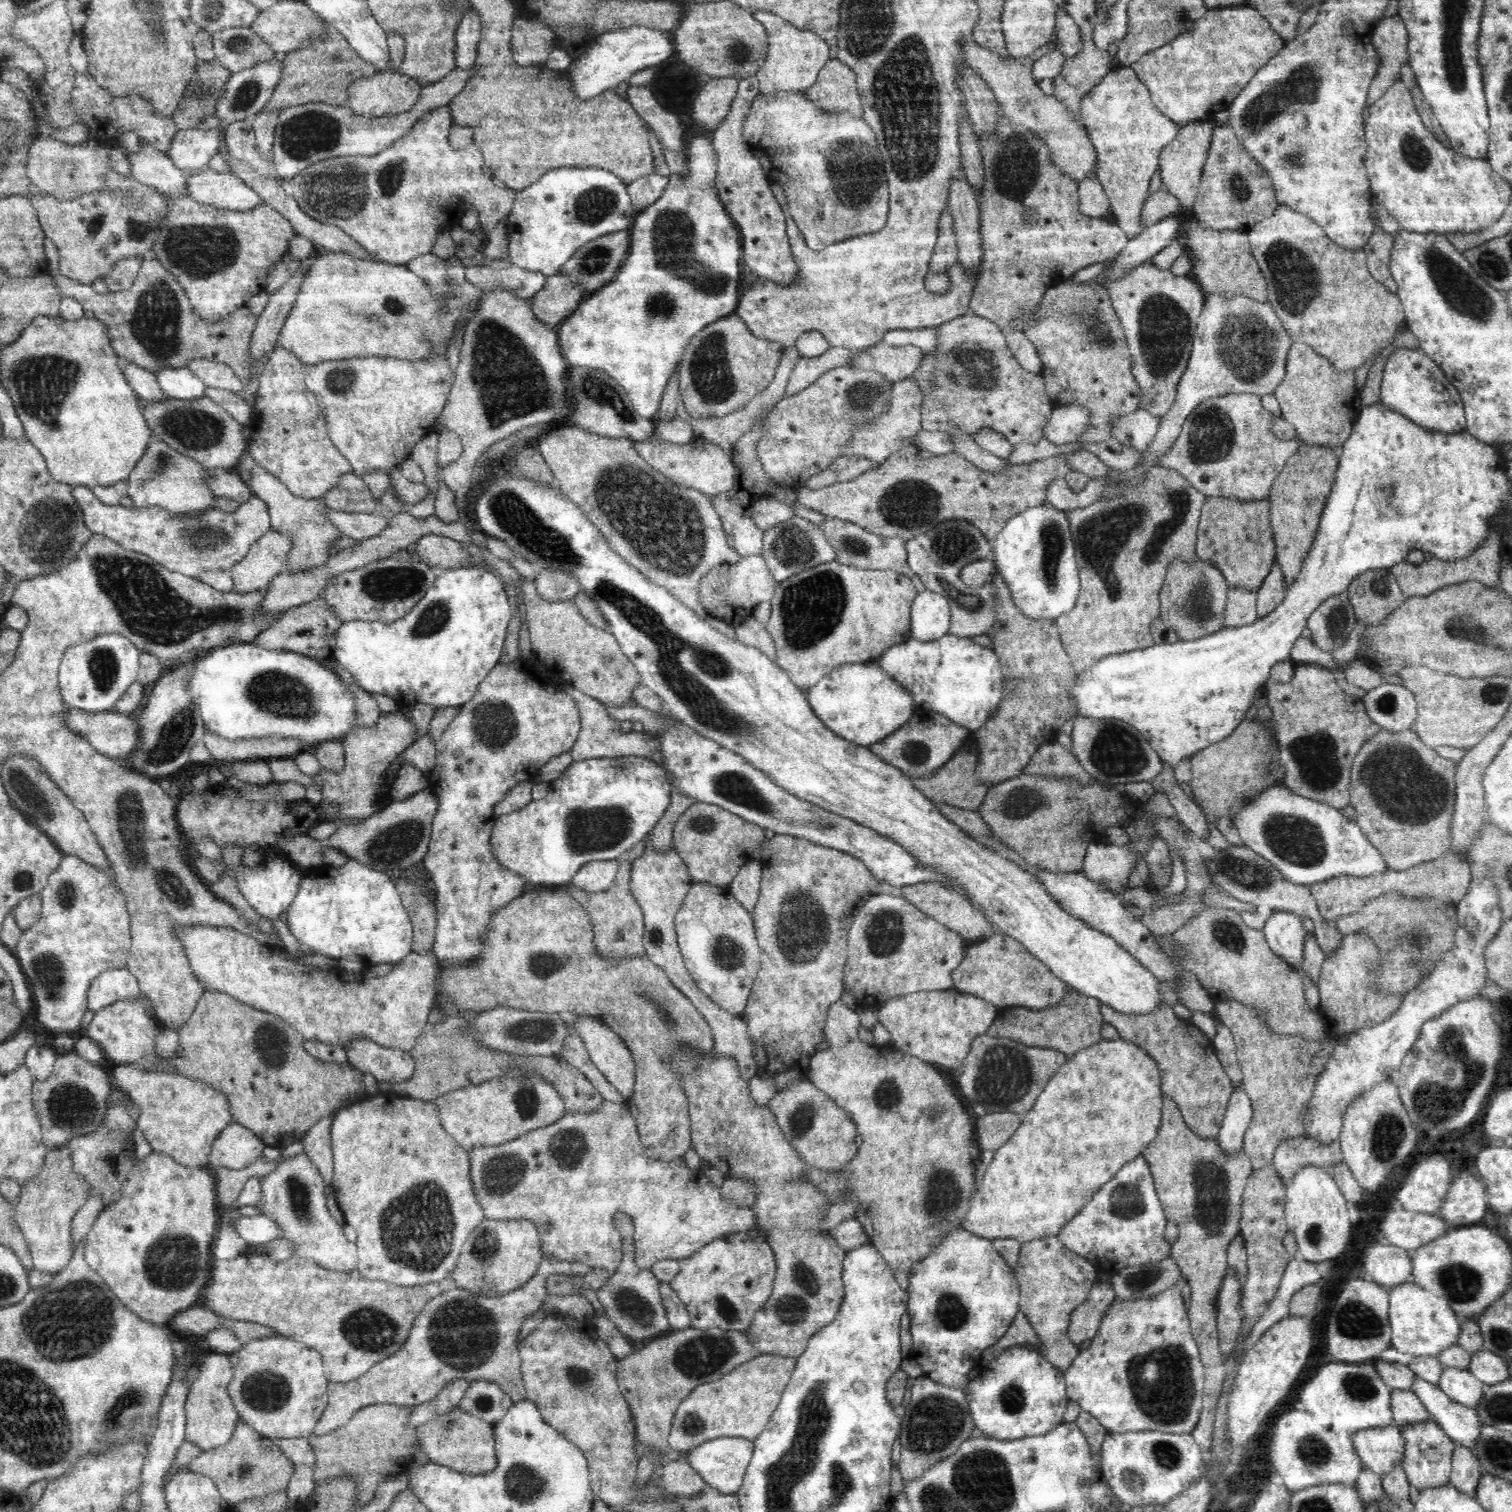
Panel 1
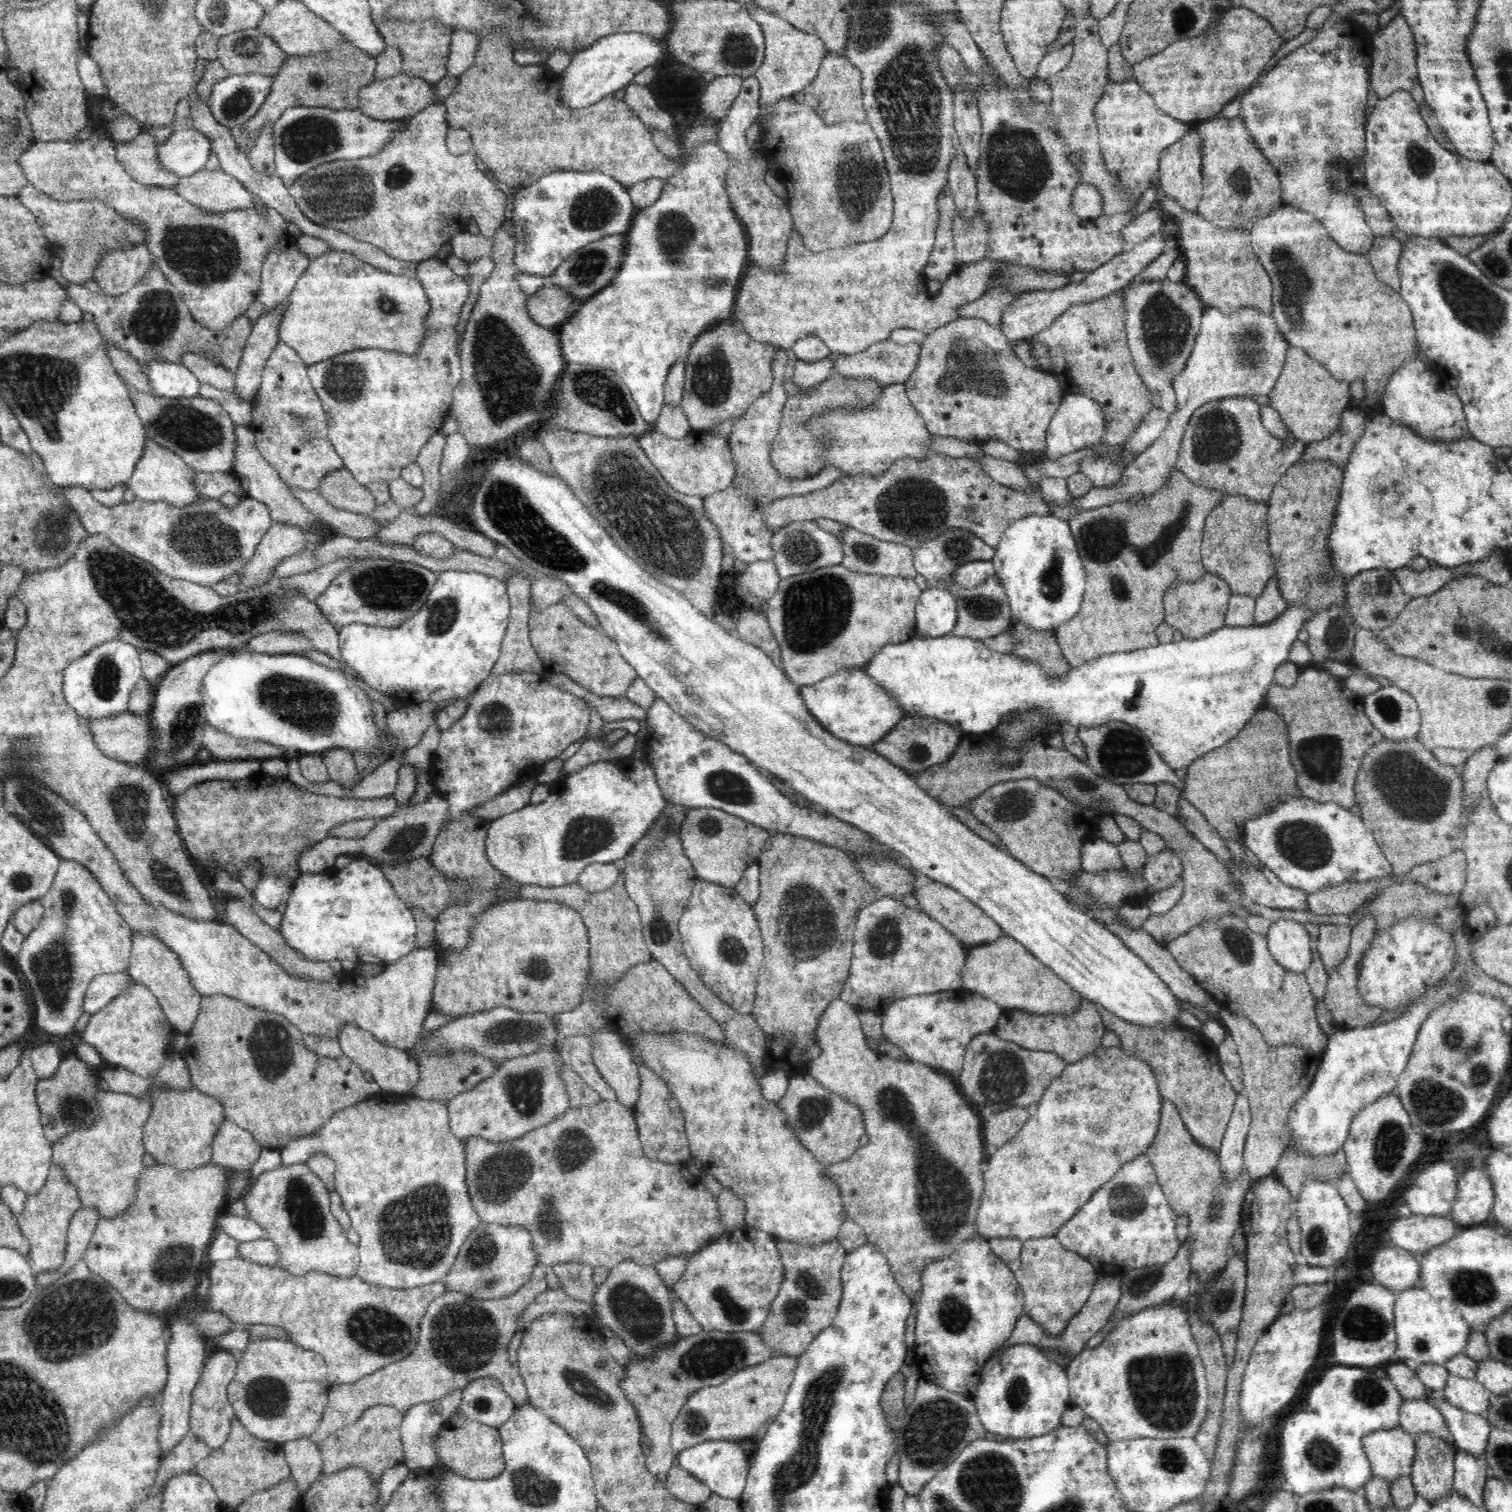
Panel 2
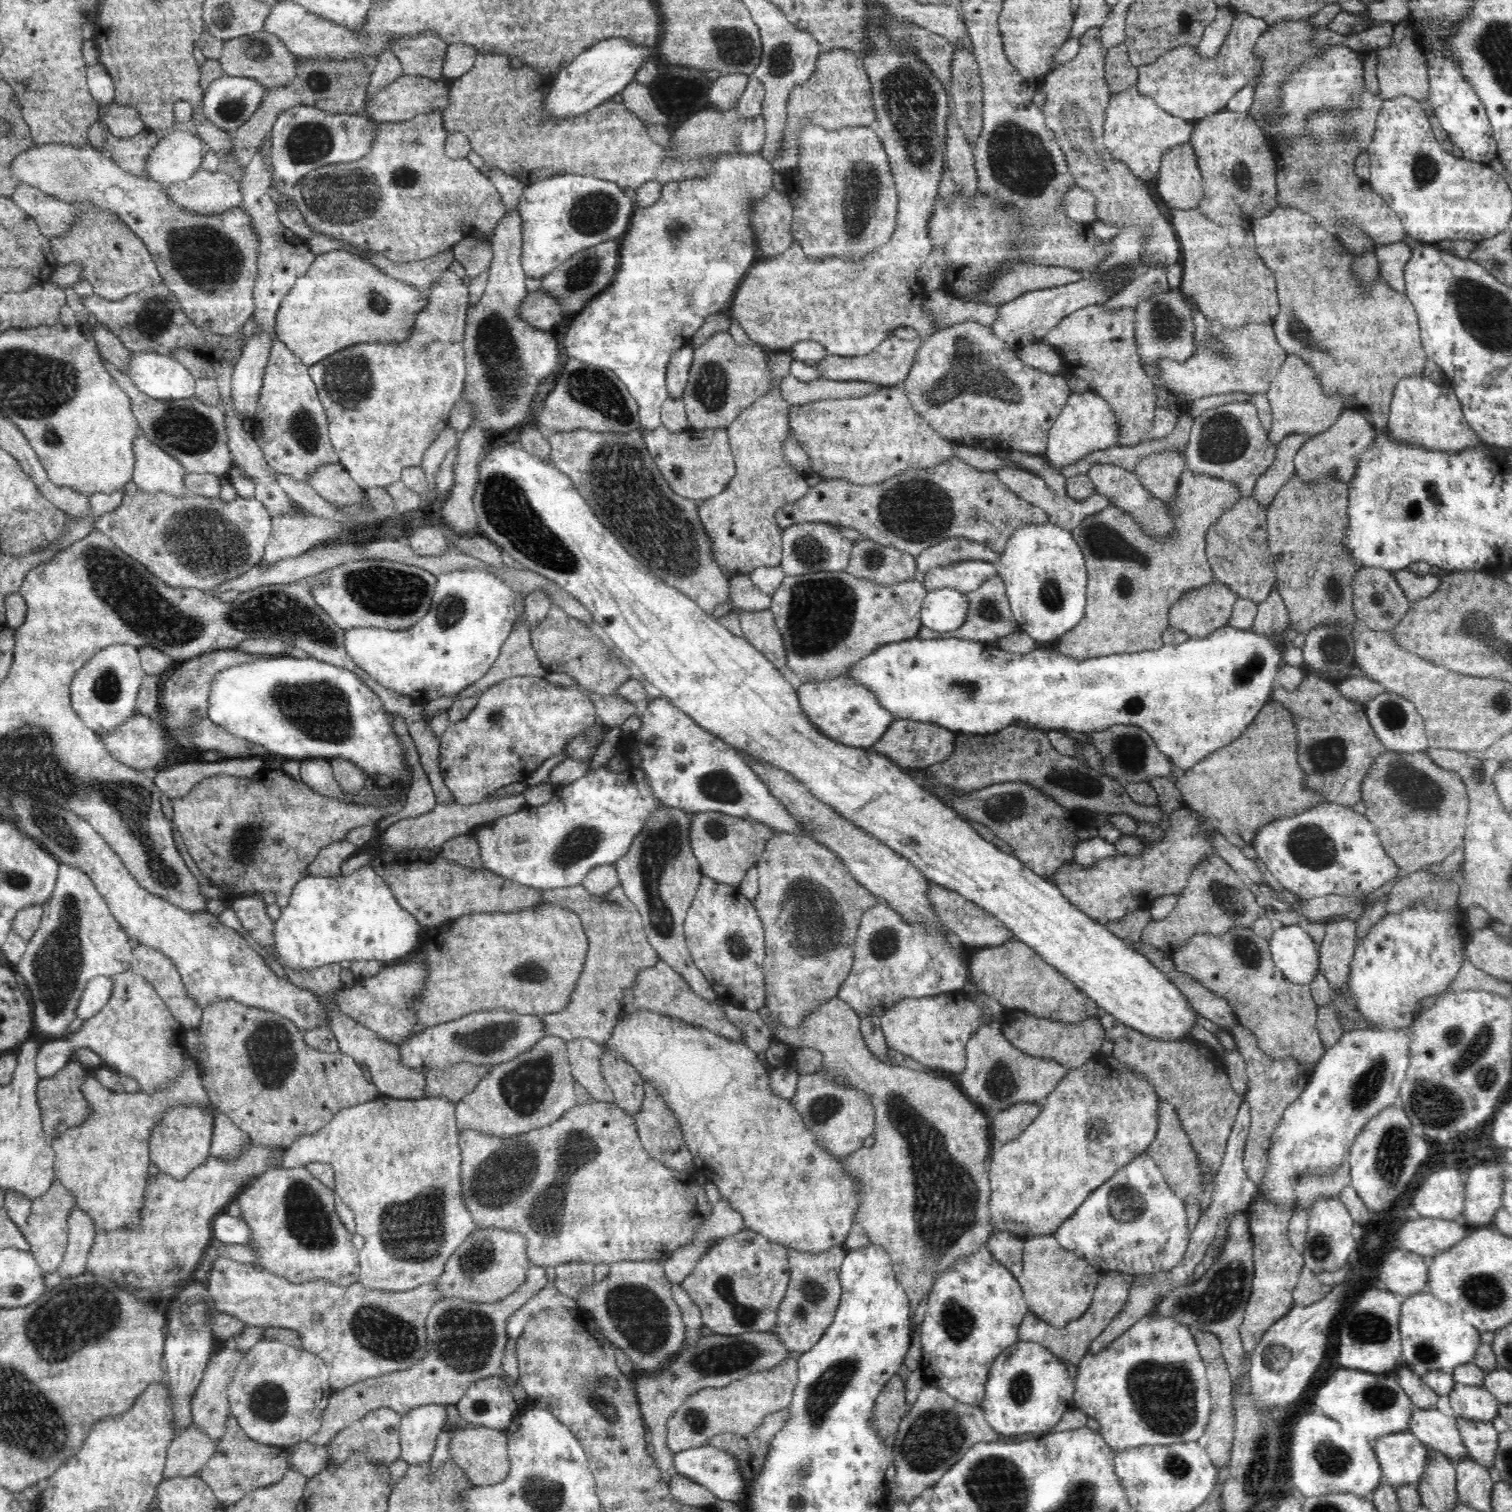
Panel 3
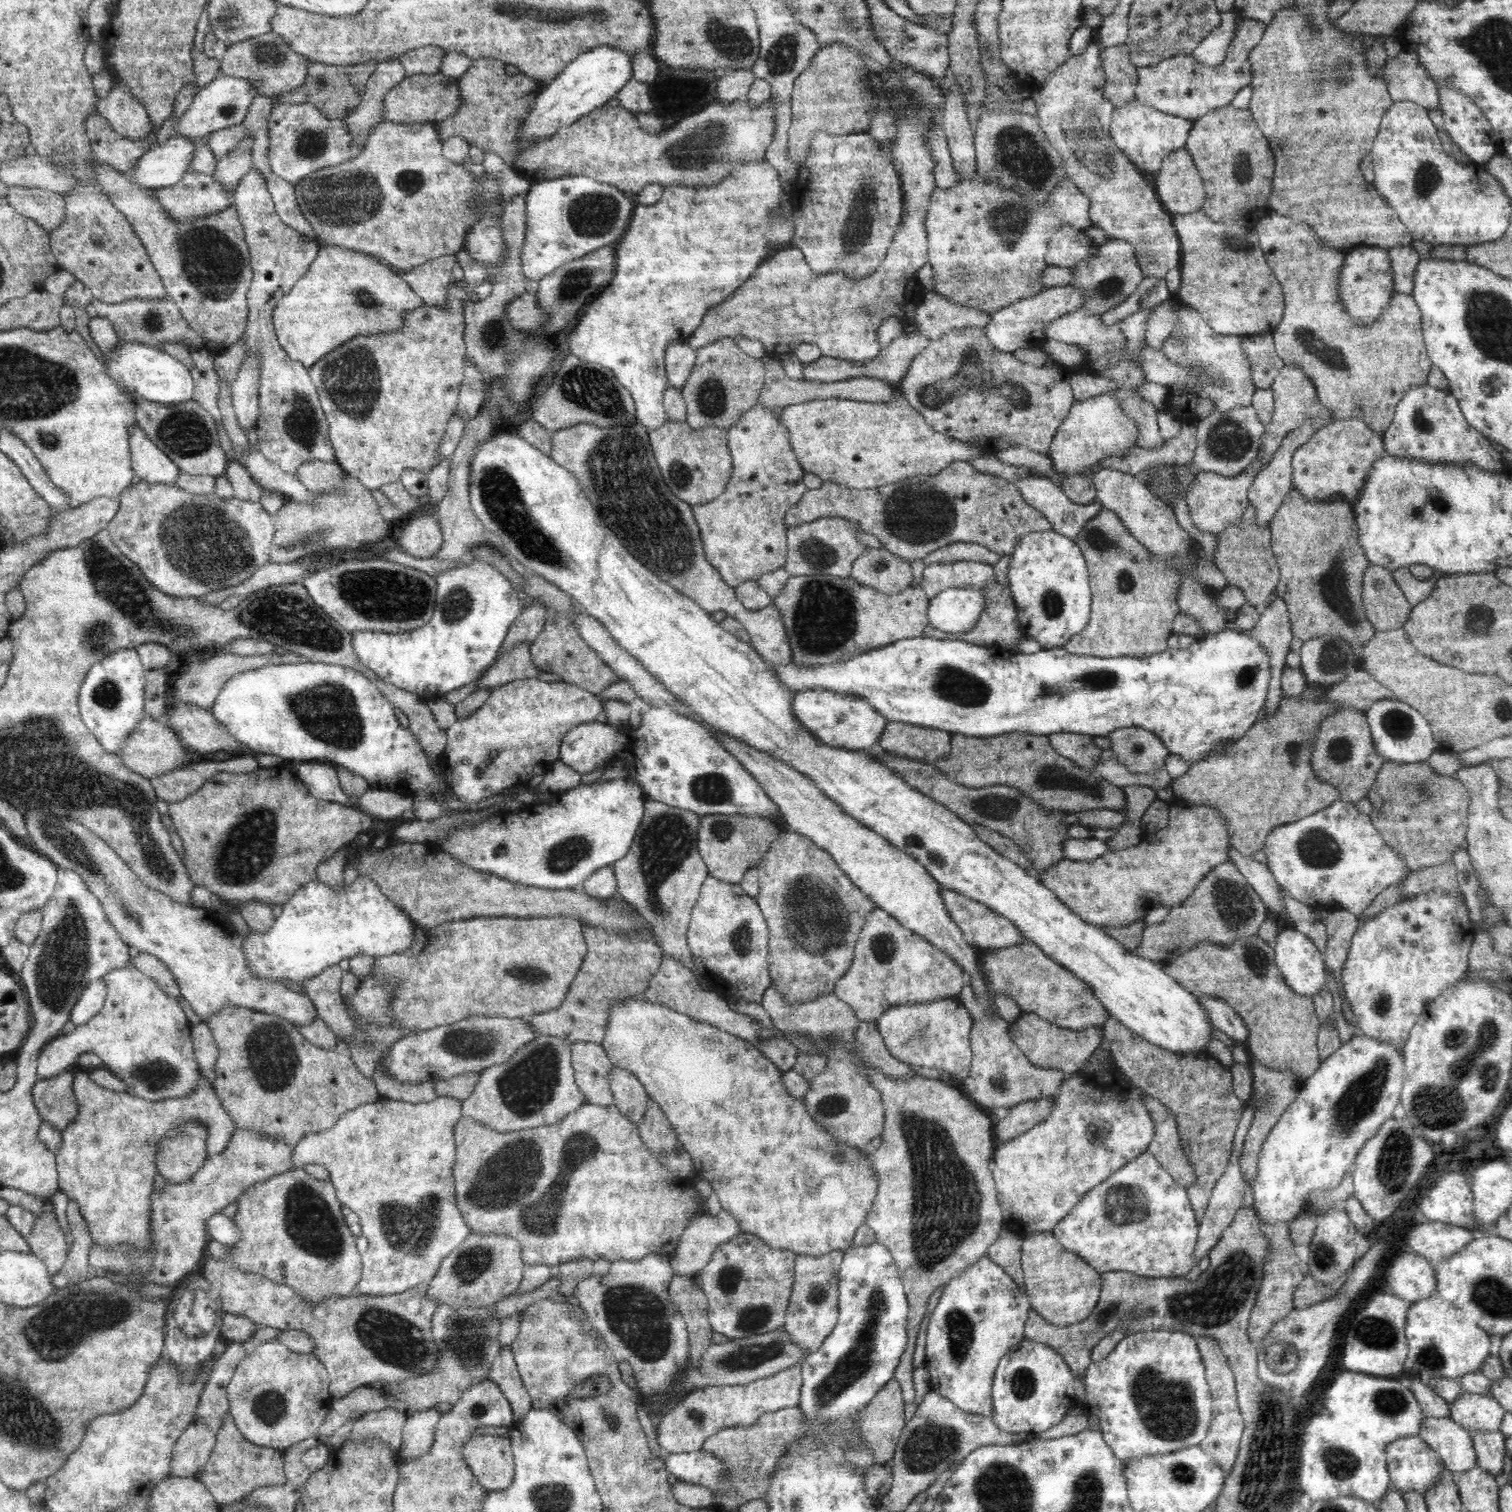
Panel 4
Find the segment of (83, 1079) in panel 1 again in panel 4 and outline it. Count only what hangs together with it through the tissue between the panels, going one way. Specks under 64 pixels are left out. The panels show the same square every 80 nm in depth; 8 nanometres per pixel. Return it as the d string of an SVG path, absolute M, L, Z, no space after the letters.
M78 1066L58 1076L36 1081L32 1087L34 1105L41 1118L63 1132L78 1116L78 1101L74 1096L73 1082Z

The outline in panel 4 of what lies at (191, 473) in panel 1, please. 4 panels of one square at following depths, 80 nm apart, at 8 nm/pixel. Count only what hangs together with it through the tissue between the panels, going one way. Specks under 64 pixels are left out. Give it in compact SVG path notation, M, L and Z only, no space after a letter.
M137 422L130 423L128 434L134 476L148 483L176 485L181 470L148 438L144 429Z

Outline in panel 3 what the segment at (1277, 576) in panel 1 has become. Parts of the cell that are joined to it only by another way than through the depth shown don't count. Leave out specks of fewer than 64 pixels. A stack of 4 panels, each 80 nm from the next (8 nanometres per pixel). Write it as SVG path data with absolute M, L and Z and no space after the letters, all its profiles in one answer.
M1274 586L1268 598L1258 604L1258 615L1251 630L1258 635L1272 639L1276 645L1280 645L1290 626L1287 606Z

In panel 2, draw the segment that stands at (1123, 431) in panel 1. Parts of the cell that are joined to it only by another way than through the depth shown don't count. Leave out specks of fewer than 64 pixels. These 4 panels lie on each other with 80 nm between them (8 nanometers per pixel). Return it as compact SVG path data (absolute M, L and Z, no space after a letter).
M1153 407L1150 413L1144 416L1144 422L1132 432L1132 436L1128 438L1128 442L1124 444L1123 448L1138 454L1144 452L1146 448L1148 448L1150 444L1154 444L1154 442L1162 436L1162 432L1168 428L1170 416L1171 414L1169 412Z

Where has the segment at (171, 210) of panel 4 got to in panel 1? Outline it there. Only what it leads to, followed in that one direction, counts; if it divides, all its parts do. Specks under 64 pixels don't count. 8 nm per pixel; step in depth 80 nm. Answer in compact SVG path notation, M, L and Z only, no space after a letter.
M203 168L198 172L188 173L187 189L190 199L202 205L216 209L234 211L251 210L263 203L262 197L230 173L218 173L213 169Z

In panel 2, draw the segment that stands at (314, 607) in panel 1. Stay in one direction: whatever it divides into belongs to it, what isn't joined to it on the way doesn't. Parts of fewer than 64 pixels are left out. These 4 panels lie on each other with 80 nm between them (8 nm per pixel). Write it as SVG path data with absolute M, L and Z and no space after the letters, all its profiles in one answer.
M268 632L252 638L244 646L248 651L265 653L270 655L276 654L300 654L302 652L314 650L312 643L298 635L298 633Z

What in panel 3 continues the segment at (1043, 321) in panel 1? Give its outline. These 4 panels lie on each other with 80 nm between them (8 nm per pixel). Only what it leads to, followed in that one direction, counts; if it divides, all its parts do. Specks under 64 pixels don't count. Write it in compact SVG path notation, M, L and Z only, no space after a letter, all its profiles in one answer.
M1104 304L1085 306L1076 312L1072 312L1060 320L1060 322L1048 331L1044 336L1043 342L1055 347L1060 357L1062 357L1063 369L1061 374L1066 375L1065 370L1070 370L1070 377L1079 377L1091 384L1090 392L1098 393L1100 397L1106 399L1112 411L1118 417L1118 445L1136 446L1141 442L1150 441L1148 432L1154 426L1154 413L1157 409L1156 395L1154 394L1154 385L1152 379L1148 377L1142 359L1138 353L1136 345L1136 311L1132 308L1122 308L1122 310L1107 310Z

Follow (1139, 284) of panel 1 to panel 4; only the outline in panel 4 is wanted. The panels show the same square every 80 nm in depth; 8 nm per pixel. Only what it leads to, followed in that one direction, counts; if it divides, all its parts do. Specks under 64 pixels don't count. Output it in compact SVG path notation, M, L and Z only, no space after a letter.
M1166 300L1152 308L1148 326L1146 326L1146 345L1154 351L1160 351L1167 338L1171 337L1172 331L1177 325L1178 303Z

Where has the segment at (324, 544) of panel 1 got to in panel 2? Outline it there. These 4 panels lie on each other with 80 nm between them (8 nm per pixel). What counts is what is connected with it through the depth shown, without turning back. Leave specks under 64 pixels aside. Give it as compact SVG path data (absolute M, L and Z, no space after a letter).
M235 425L235 459L233 470L239 477L246 476L249 480L248 496L263 502L270 511L271 520L286 522L290 525L300 525L304 531L310 533L306 542L306 549L313 549L321 543L321 538L327 529L330 529L320 518L314 516L292 493L282 477L260 455L254 433L250 426Z

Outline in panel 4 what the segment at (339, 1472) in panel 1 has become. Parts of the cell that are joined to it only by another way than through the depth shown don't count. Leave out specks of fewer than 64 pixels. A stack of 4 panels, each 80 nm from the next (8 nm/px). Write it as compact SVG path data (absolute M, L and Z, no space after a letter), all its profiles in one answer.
M390 1407L364 1413L354 1422L347 1440L365 1441L370 1437L376 1437L384 1441L388 1447L392 1447L392 1451L398 1454L407 1416L406 1413Z

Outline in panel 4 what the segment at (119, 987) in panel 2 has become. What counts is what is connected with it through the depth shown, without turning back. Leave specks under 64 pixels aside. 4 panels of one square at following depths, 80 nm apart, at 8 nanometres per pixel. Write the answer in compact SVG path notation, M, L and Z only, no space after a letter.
M103 978L90 982L80 995L79 1001L73 1006L70 1020L76 1025L86 1024L93 1016L96 1016L96 1013L100 1012L106 992Z

